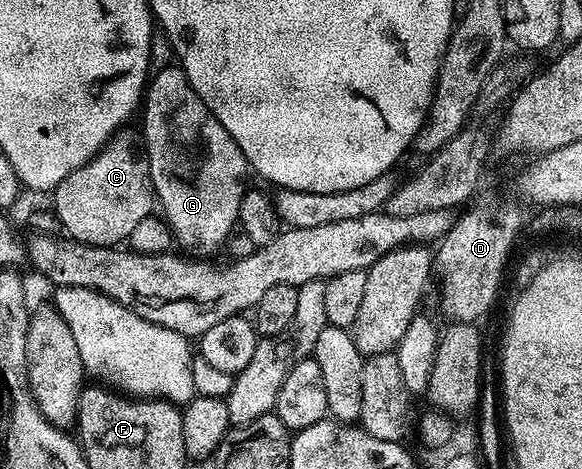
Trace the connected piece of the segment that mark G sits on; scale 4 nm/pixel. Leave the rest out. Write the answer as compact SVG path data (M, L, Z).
M172 66L173 68L161 68L152 73L151 79L148 81L143 97L143 113L145 112L145 156L147 161L147 171L149 173L149 182L153 185L153 191L156 199L159 201L159 208L165 211L163 214L164 223L171 229L172 235L181 244L186 244L189 248L213 248L220 240L228 241L231 233L229 231L235 228L238 223L237 211L239 210L241 196L247 191L246 185L241 185L241 179L247 173L247 161L245 155L237 149L237 143L231 138L231 134L227 134L227 130L220 122L213 117L208 106L199 98L199 94L191 86L191 82L185 77L185 71L180 66Z

